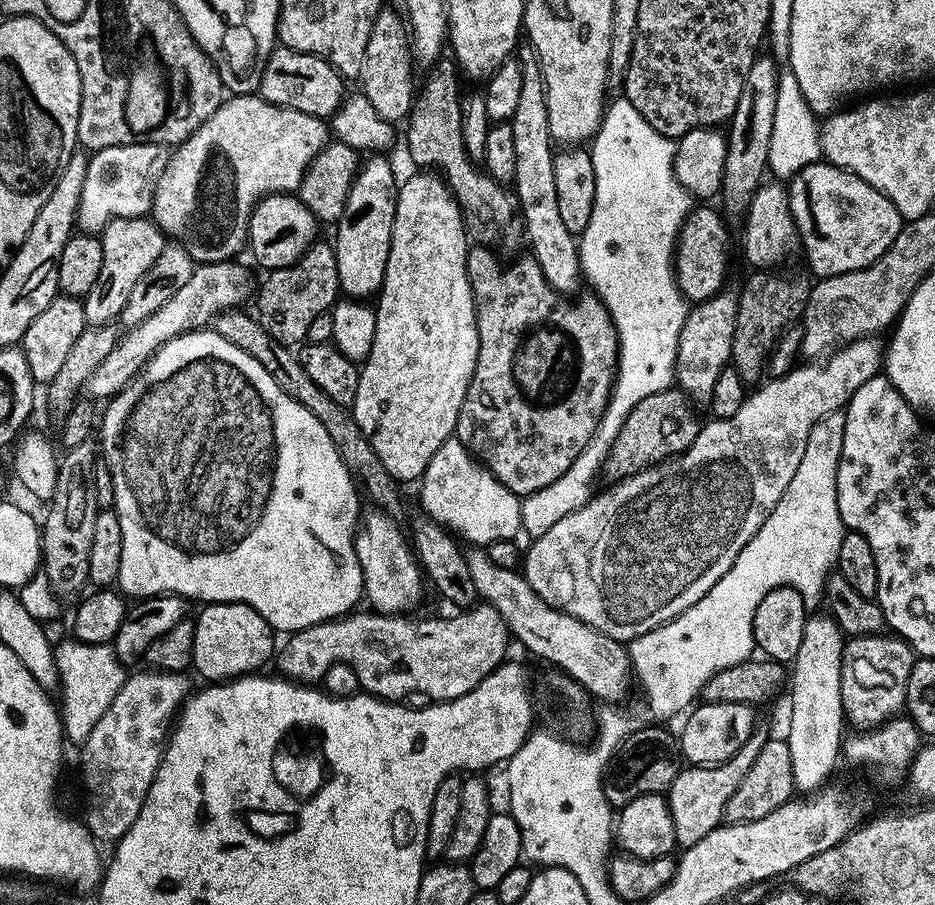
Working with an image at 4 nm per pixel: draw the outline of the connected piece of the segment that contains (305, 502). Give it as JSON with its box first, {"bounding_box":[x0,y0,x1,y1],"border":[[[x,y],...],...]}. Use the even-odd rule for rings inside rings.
{"bounding_box":[98,330,364,634],"border":[[[195,330],[181,332],[180,335],[170,337],[163,345],[157,348],[150,356],[143,361],[142,378],[144,376],[144,393],[135,400],[129,394],[119,394],[113,396],[107,401],[108,409],[103,409],[102,420],[104,416],[104,425],[99,425],[98,432],[104,435],[104,446],[102,442],[102,460],[107,464],[109,473],[113,482],[113,502],[114,509],[117,514],[118,522],[121,524],[121,568],[118,577],[118,588],[125,597],[131,598],[147,598],[150,596],[163,596],[171,594],[173,596],[182,596],[191,598],[193,601],[200,600],[204,604],[249,604],[254,610],[258,610],[258,614],[262,614],[262,618],[266,618],[266,622],[277,633],[291,634],[302,630],[306,626],[314,626],[318,622],[326,622],[327,620],[337,620],[340,616],[347,616],[349,612],[357,607],[356,604],[362,600],[364,596],[364,578],[362,566],[359,564],[358,554],[355,553],[355,537],[358,529],[358,521],[362,516],[362,507],[360,508],[361,497],[358,495],[357,485],[354,483],[353,477],[350,475],[348,467],[342,462],[342,458],[338,454],[338,450],[334,446],[334,442],[330,438],[330,434],[326,434],[326,426],[322,426],[322,422],[318,422],[318,418],[314,418],[312,411],[306,406],[299,404],[294,398],[290,398],[290,394],[286,394],[286,390],[282,390],[282,386],[278,386],[278,382],[274,382],[274,378],[262,366],[262,362],[255,360],[250,354],[246,354],[246,350],[238,350],[238,346],[234,346],[234,342],[230,342],[226,338],[222,338],[215,330]]]}

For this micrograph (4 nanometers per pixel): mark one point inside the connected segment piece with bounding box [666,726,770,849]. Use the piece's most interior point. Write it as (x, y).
(697, 798)

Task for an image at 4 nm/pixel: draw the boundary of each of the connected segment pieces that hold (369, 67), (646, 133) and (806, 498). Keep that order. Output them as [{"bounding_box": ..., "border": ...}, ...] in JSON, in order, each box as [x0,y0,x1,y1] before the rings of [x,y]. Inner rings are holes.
[{"bounding_box":[359,11,414,121],"border":[[[381,11],[372,21],[372,29],[366,42],[366,54],[362,58],[359,87],[364,97],[378,110],[383,120],[403,121],[412,110],[414,86],[412,90],[412,64],[414,57],[410,51],[410,32],[405,21],[392,12]]]},{"bounding_box":[520,98,690,538],"border":[[[617,98],[616,101],[609,103],[604,109],[604,119],[600,121],[600,128],[596,135],[590,141],[590,155],[592,158],[592,170],[596,179],[596,189],[594,190],[594,200],[592,202],[592,213],[590,214],[590,222],[586,226],[586,230],[578,237],[580,266],[583,275],[592,283],[591,291],[599,297],[601,303],[605,305],[612,319],[612,325],[616,327],[616,338],[618,341],[618,359],[616,362],[616,383],[612,385],[612,396],[608,399],[608,405],[605,406],[604,412],[600,416],[600,421],[596,427],[595,434],[592,435],[592,441],[582,450],[582,454],[578,454],[578,458],[574,458],[574,462],[570,466],[570,470],[566,470],[566,474],[562,474],[562,478],[558,478],[554,482],[550,482],[550,486],[546,486],[542,490],[538,490],[534,494],[523,497],[520,505],[521,526],[525,533],[529,532],[532,538],[537,538],[546,534],[548,530],[560,518],[565,518],[572,511],[578,510],[594,495],[592,483],[596,480],[596,475],[601,475],[604,459],[608,457],[608,451],[612,449],[614,438],[618,434],[618,430],[622,430],[622,422],[626,422],[626,418],[630,414],[630,410],[642,398],[646,398],[650,394],[665,392],[667,388],[673,387],[674,377],[676,375],[676,351],[678,350],[678,338],[680,331],[684,325],[684,320],[688,316],[689,305],[686,303],[684,294],[681,292],[679,285],[676,284],[674,275],[674,249],[680,234],[680,225],[688,219],[690,211],[690,197],[685,192],[684,187],[676,181],[676,175],[672,169],[672,163],[676,157],[676,144],[668,141],[664,136],[665,133],[659,127],[650,122],[646,122],[646,118],[642,118],[642,114],[638,114],[638,110],[634,110],[634,106],[626,99]]]},{"bounding_box":[627,411,846,716],"border":[[[843,411],[832,412],[819,420],[810,430],[806,454],[802,454],[802,462],[798,462],[798,470],[794,478],[790,478],[790,486],[786,486],[778,506],[770,514],[770,518],[766,518],[762,530],[758,530],[750,538],[750,542],[747,542],[745,548],[738,554],[730,570],[718,579],[704,598],[700,598],[684,613],[642,634],[627,645],[632,672],[635,679],[636,676],[640,679],[640,684],[644,687],[644,696],[648,699],[648,708],[654,715],[676,716],[680,711],[683,713],[691,709],[694,701],[703,693],[704,683],[714,673],[734,666],[753,655],[756,648],[754,610],[758,610],[758,602],[762,602],[762,598],[770,594],[770,590],[796,588],[803,594],[804,605],[810,610],[815,609],[815,604],[819,600],[821,603],[828,577],[833,575],[836,568],[838,550],[842,546],[842,538],[846,531],[838,510],[836,493],[836,475],[842,454],[842,434],[845,430],[846,418]]]}]

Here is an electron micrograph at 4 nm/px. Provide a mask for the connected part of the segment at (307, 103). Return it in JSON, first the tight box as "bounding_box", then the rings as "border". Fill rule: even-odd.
{"bounding_box":[260,46,345,117],"border":[[[283,46],[268,58],[260,78],[261,99],[276,107],[289,108],[301,115],[329,117],[343,103],[345,81],[332,64],[320,56],[294,51]],[[344,83],[344,84],[343,84]]]}

